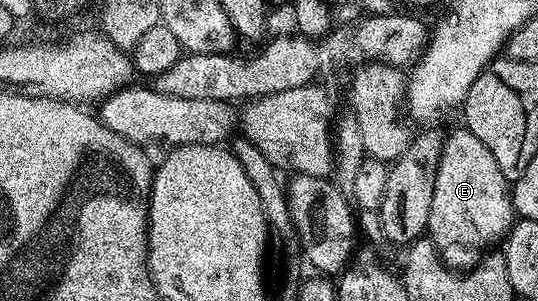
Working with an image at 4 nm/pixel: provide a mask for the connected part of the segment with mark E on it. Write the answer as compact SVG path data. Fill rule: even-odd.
M467 127L450 132L444 139L444 150L436 167L427 230L441 260L453 270L475 268L485 253L507 237L513 223L512 189L498 162L494 162L494 154Z

